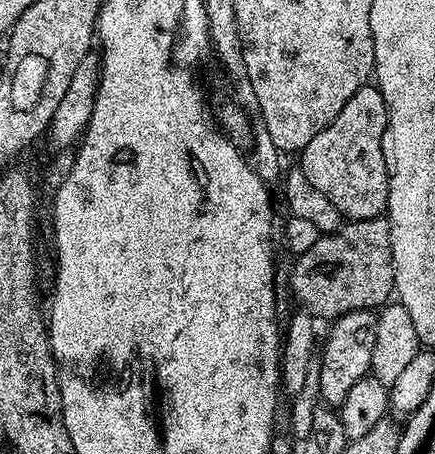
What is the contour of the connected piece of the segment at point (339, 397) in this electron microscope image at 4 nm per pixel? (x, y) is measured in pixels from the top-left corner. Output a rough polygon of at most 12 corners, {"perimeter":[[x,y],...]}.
{"perimeter":[[374,310],[350,311],[322,340],[319,398],[332,409],[371,370]]}

